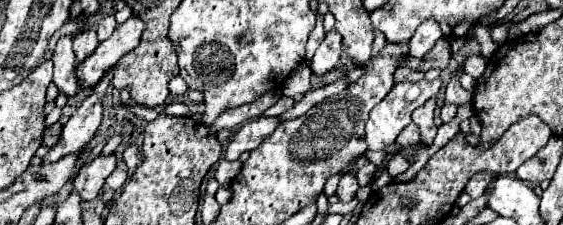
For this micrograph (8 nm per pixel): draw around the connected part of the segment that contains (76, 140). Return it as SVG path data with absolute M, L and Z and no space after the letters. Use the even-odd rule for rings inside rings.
M113 70L105 72L105 76L99 80L97 86L93 86L91 96L87 96L83 100L83 104L77 108L77 112L69 118L69 122L63 126L61 132L61 140L51 148L51 152L43 158L45 164L57 162L59 158L67 156L73 150L83 148L93 134L97 132L101 120L103 120L103 108L101 108L101 100L107 92L107 88L111 86L111 78L113 78Z

